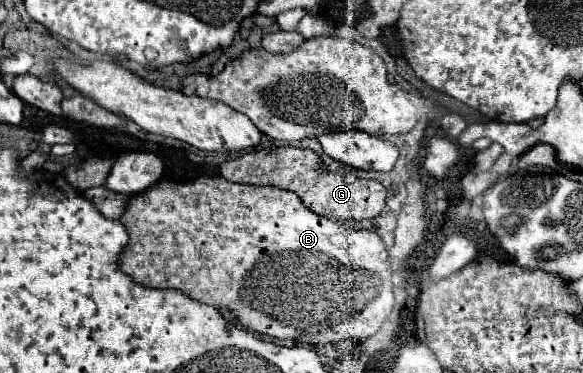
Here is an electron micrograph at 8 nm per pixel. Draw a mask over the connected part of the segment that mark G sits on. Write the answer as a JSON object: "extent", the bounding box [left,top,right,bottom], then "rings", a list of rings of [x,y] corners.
{"extent":[219,146,387,222],"rings":[[[285,146],[285,148],[249,152],[239,158],[225,160],[219,166],[219,174],[225,180],[237,182],[237,184],[275,186],[275,188],[295,192],[311,212],[323,218],[339,220],[339,222],[349,222],[349,220],[361,222],[361,220],[375,218],[385,208],[385,198],[387,198],[387,190],[381,182],[357,178],[355,174],[329,172],[323,166],[321,158],[313,150],[307,150],[307,148]]]}

